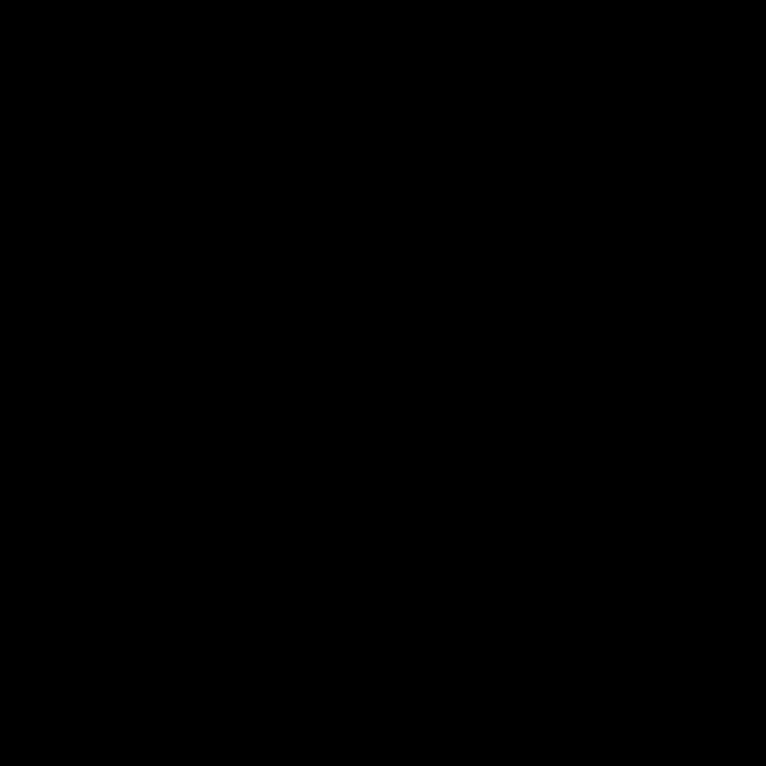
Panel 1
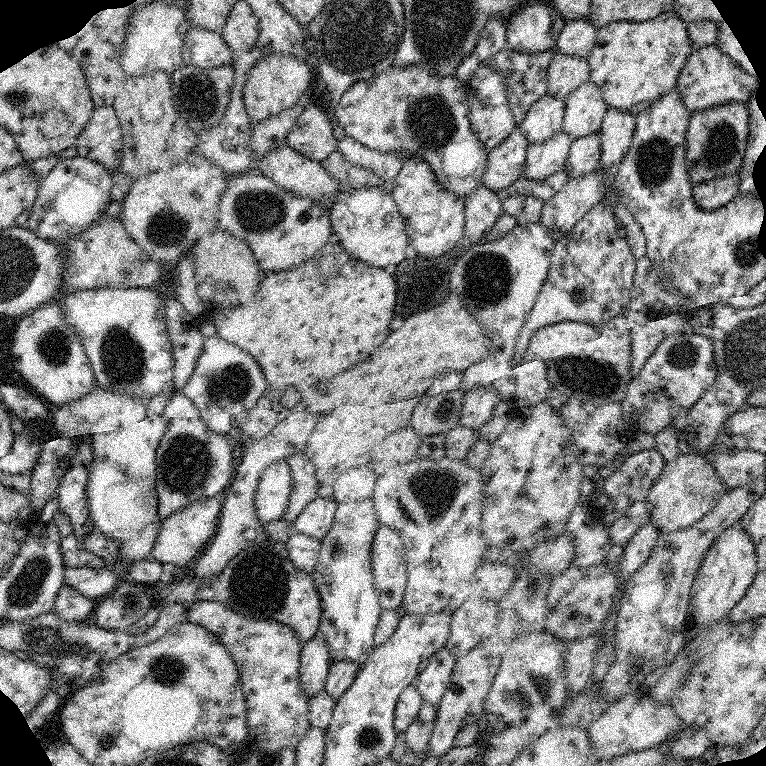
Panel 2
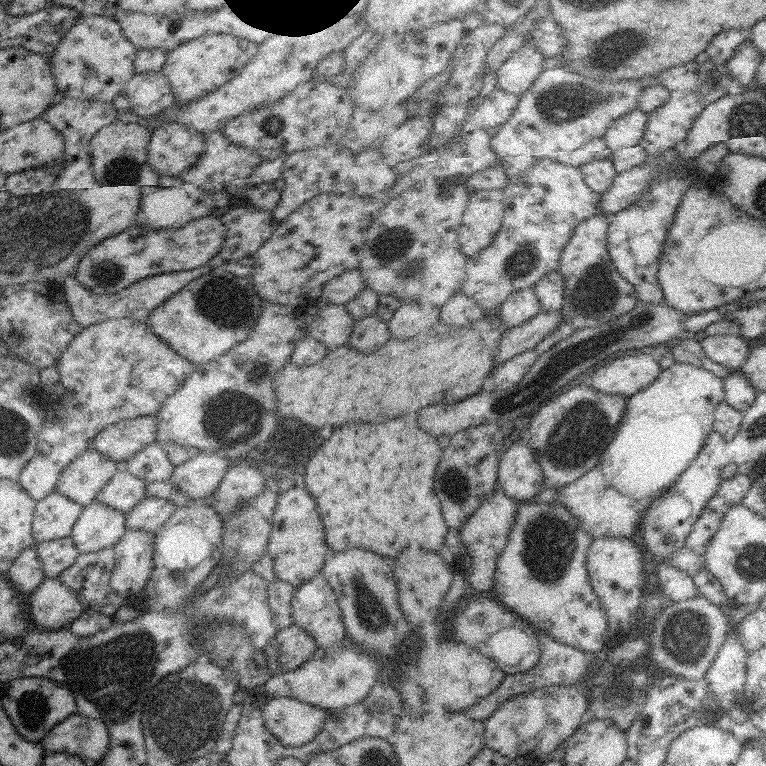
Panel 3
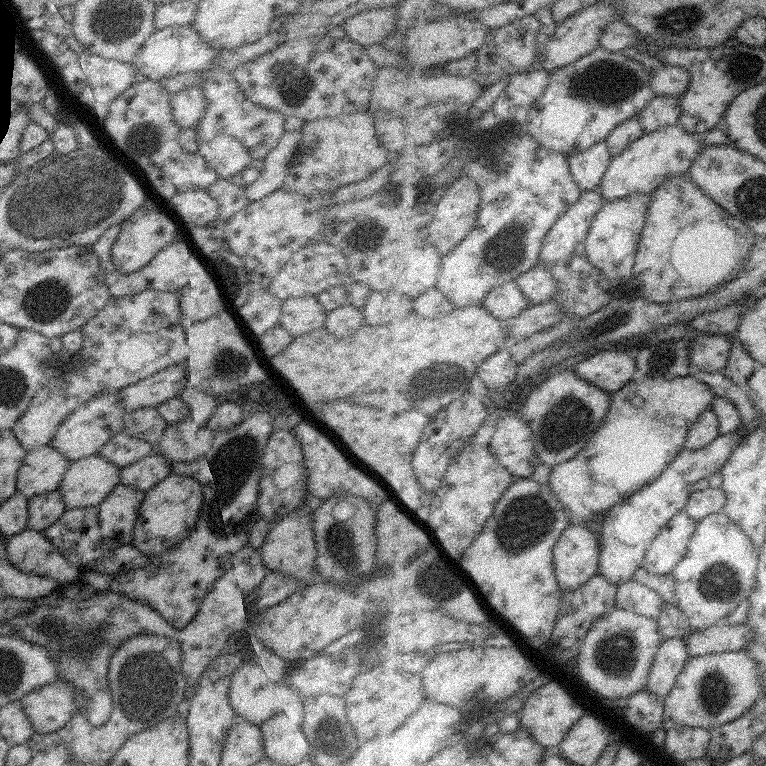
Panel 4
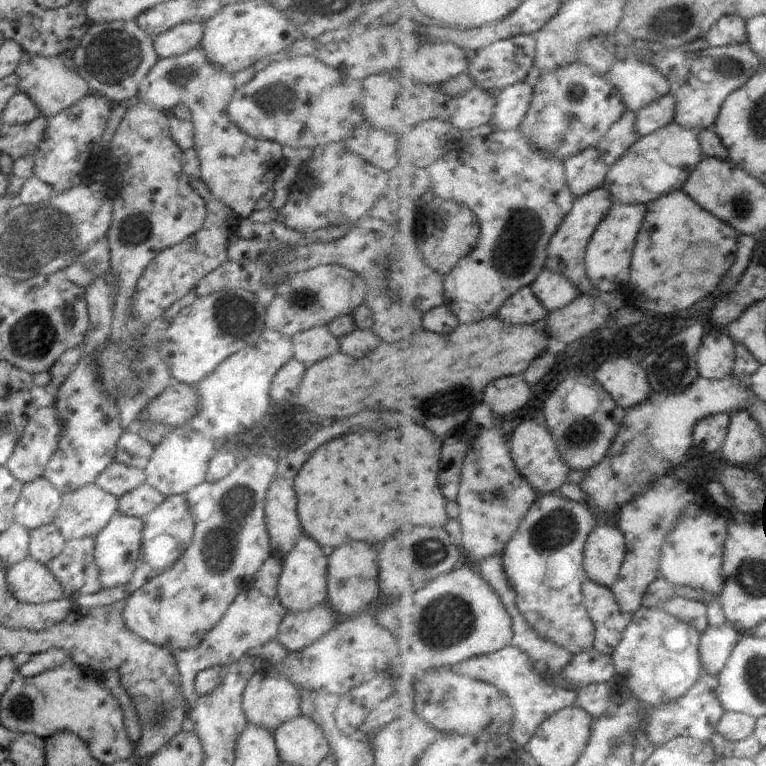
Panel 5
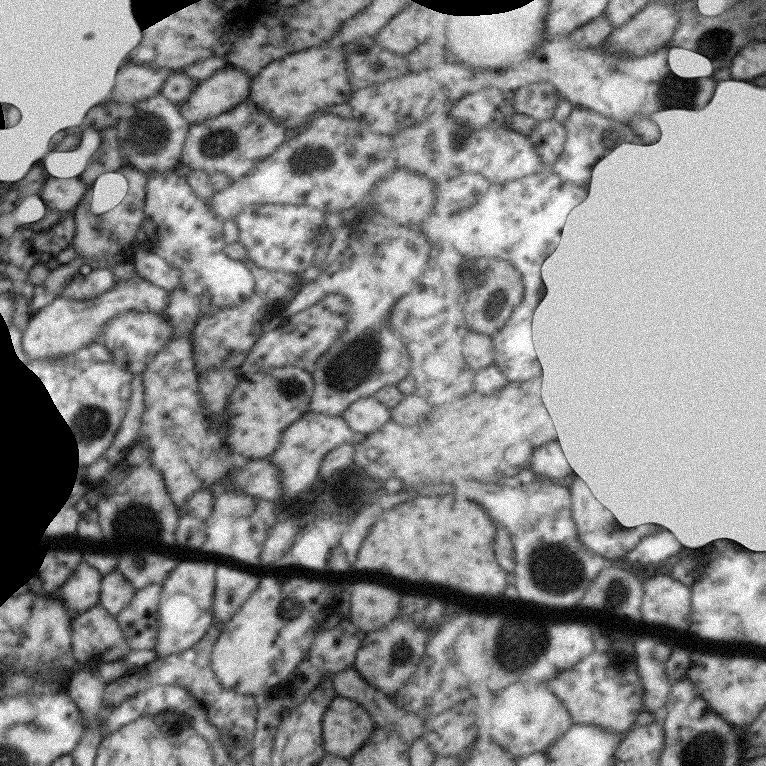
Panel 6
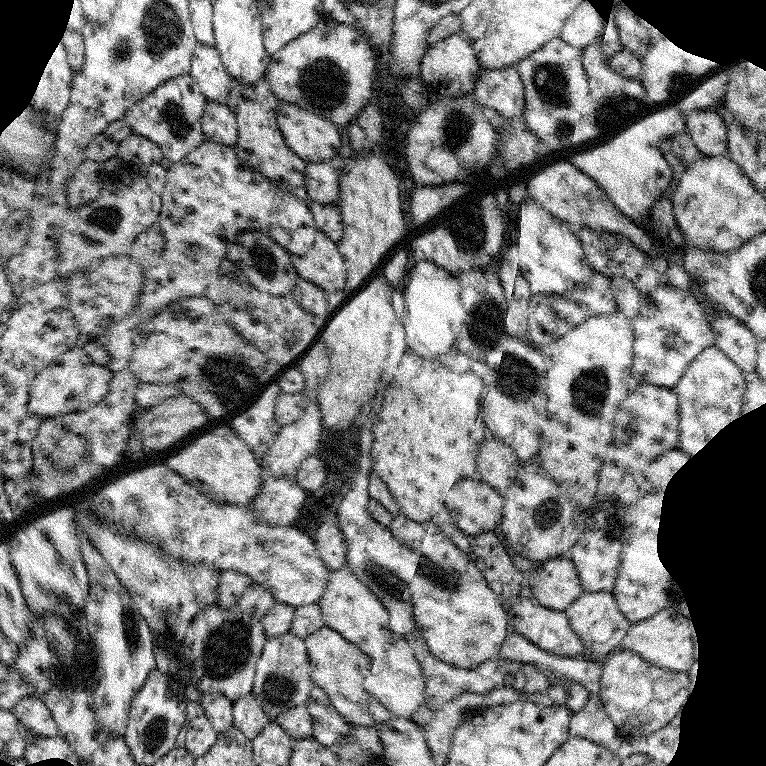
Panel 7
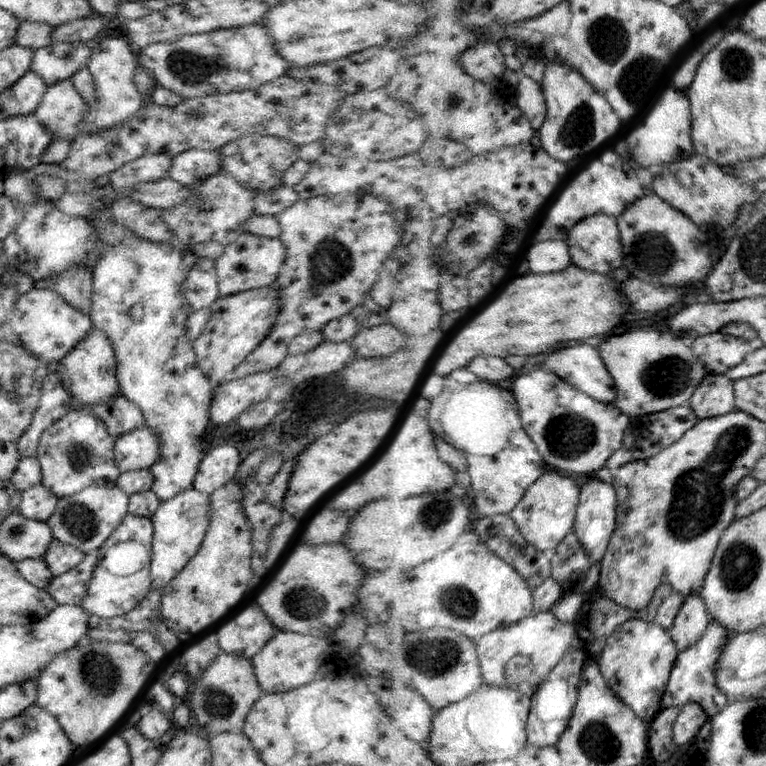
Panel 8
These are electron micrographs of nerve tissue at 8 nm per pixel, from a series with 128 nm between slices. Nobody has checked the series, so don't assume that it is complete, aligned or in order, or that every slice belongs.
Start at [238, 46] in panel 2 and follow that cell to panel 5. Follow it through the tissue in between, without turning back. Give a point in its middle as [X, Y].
[255, 754]

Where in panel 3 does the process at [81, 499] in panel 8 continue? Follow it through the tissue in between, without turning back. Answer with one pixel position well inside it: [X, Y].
[99, 528]

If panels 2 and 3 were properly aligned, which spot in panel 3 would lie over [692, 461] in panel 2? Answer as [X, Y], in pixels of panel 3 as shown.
[146, 179]

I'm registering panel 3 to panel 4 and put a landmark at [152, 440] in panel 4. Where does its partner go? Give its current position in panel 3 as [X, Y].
[160, 473]

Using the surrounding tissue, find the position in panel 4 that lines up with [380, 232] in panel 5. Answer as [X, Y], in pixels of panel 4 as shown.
[379, 208]

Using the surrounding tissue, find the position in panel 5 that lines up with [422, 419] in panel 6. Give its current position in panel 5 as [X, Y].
[372, 352]

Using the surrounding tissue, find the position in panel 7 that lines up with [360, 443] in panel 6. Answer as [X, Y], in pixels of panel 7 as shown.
[312, 430]

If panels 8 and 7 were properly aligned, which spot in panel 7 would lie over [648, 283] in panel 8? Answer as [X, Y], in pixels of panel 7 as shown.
[350, 106]

